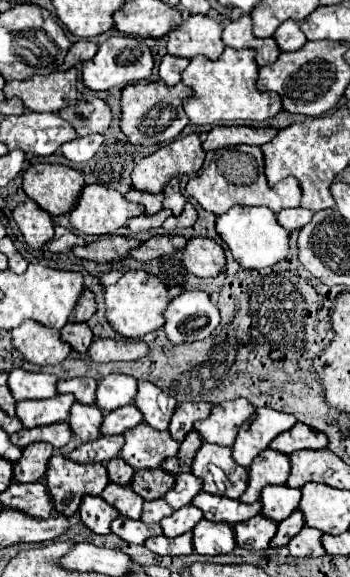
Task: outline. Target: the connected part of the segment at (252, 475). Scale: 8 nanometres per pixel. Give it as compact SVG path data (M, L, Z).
M271 448L263 450L253 464L247 468L249 472L249 484L247 490L241 494L241 502L253 504L259 500L259 494L269 484L285 484L285 478L289 476L289 458L281 452L275 452Z

